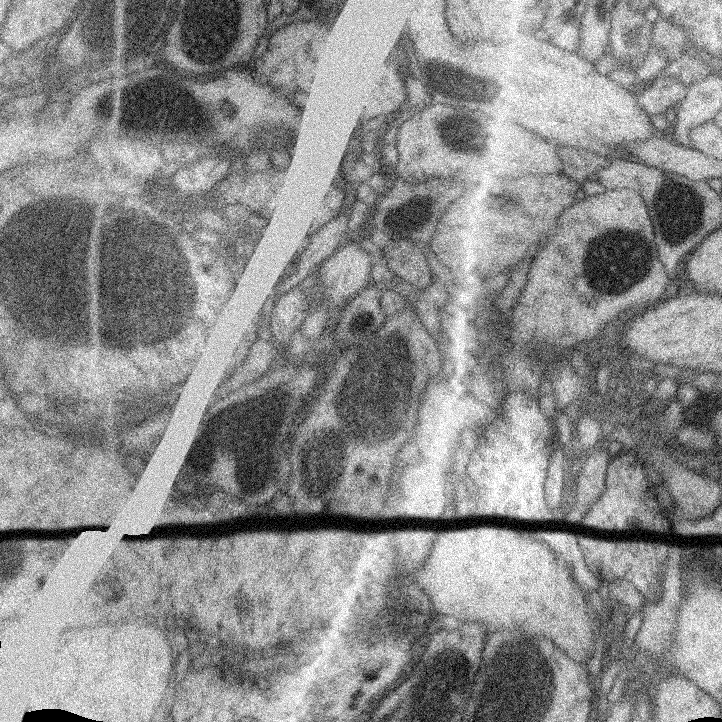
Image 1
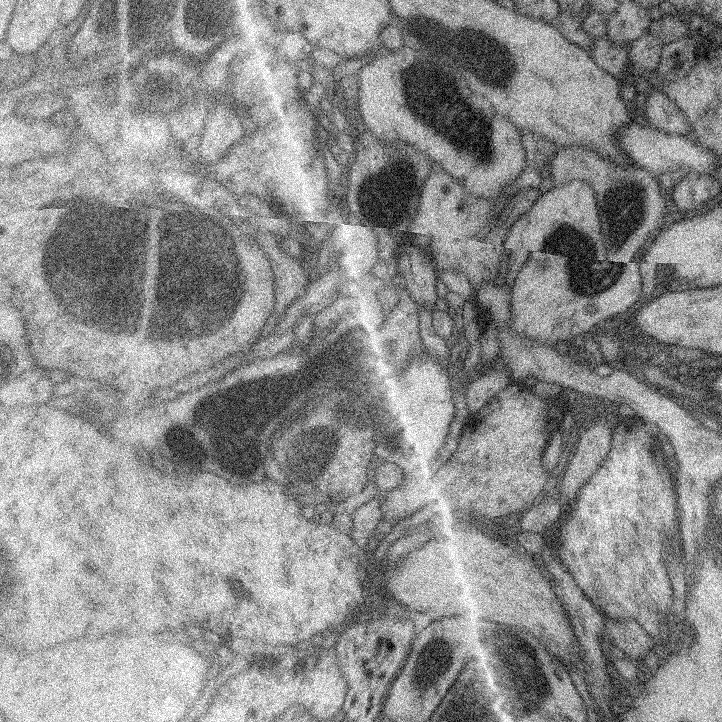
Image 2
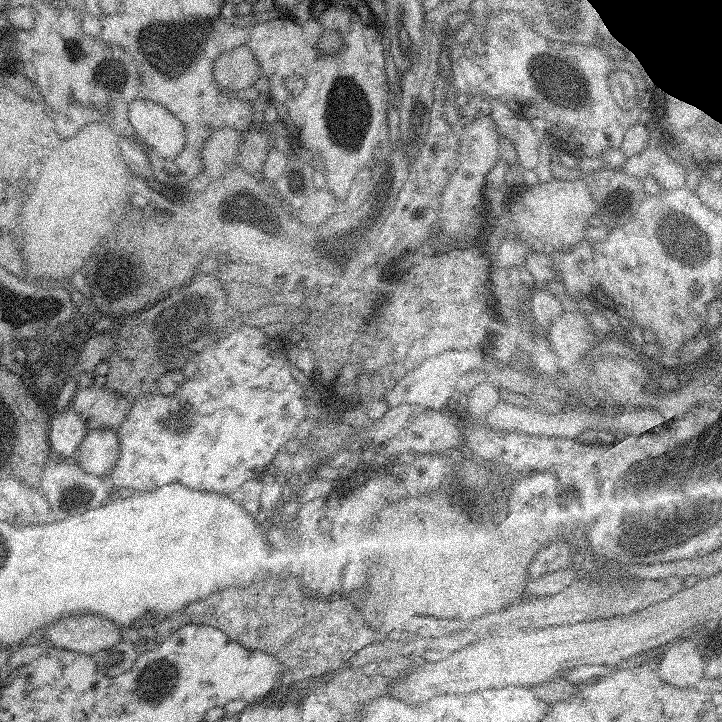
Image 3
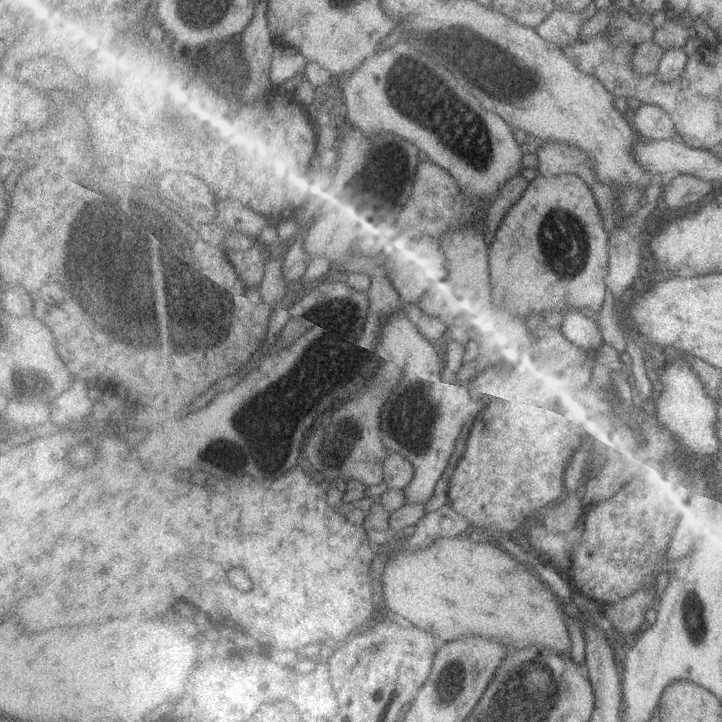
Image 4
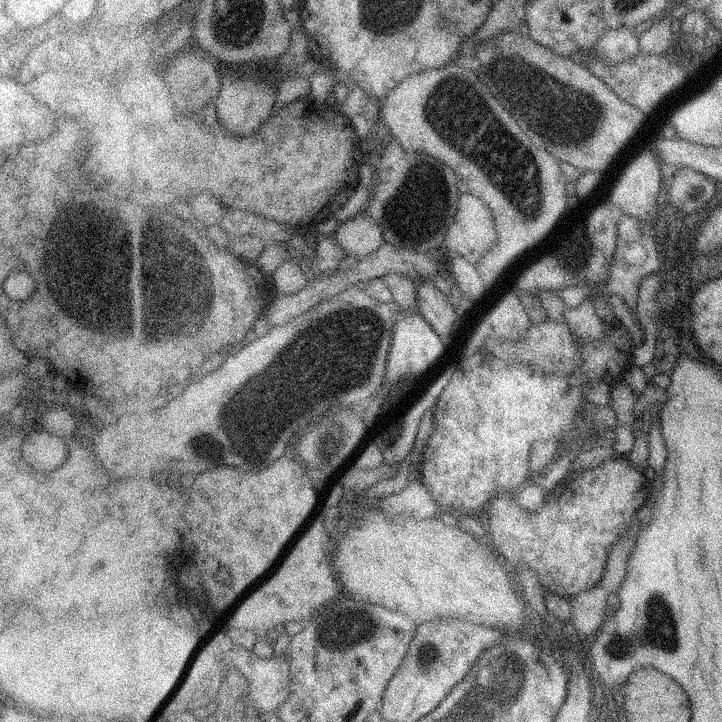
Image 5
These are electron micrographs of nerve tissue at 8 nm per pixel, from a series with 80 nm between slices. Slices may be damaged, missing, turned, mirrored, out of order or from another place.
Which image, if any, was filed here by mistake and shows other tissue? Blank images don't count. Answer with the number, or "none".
3

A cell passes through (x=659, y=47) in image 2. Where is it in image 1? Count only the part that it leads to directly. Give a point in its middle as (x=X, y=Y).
(x=666, y=91)

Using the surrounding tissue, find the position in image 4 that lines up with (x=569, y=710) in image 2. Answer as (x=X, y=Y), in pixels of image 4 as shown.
(x=577, y=707)

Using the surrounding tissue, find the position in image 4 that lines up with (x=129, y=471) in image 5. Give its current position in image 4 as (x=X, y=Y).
(x=157, y=475)

